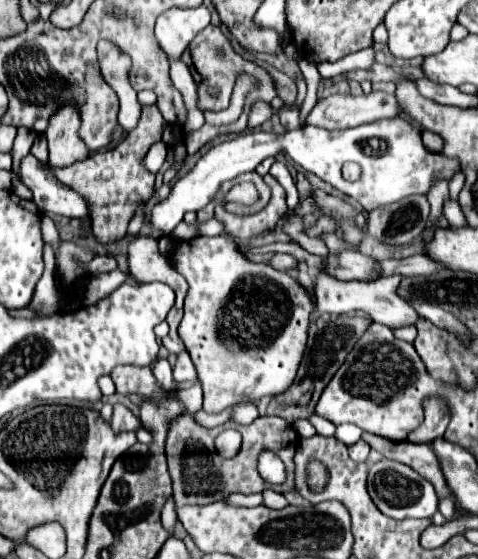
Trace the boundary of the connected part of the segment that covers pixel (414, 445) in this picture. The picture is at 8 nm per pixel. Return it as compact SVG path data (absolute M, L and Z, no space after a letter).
M368 432L362 438L374 450L378 450L384 458L402 462L402 464L414 468L420 476L426 476L426 480L430 480L430 484L434 484L440 498L452 498L452 490L448 488L448 482L442 476L442 468L438 464L438 456L434 454L432 444L418 444L418 442L410 442L410 440L392 442L392 440L386 440L382 436L374 436Z

